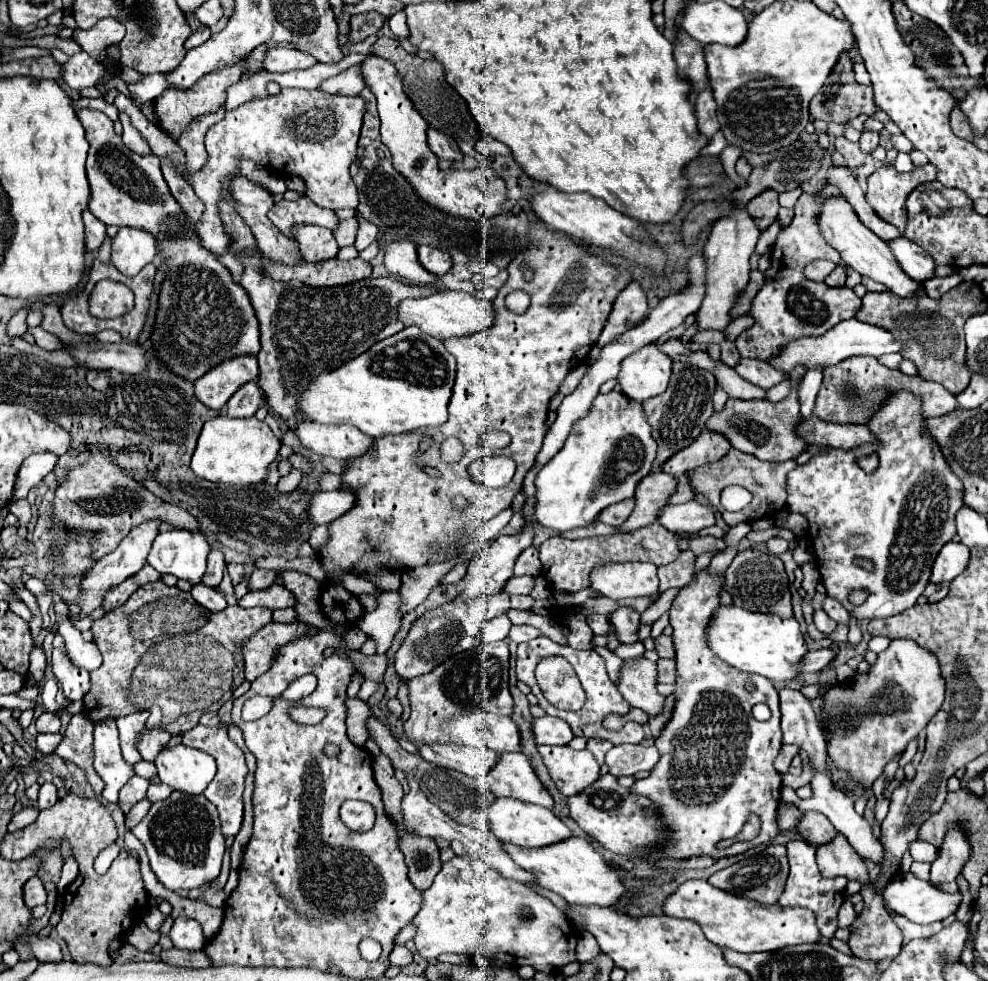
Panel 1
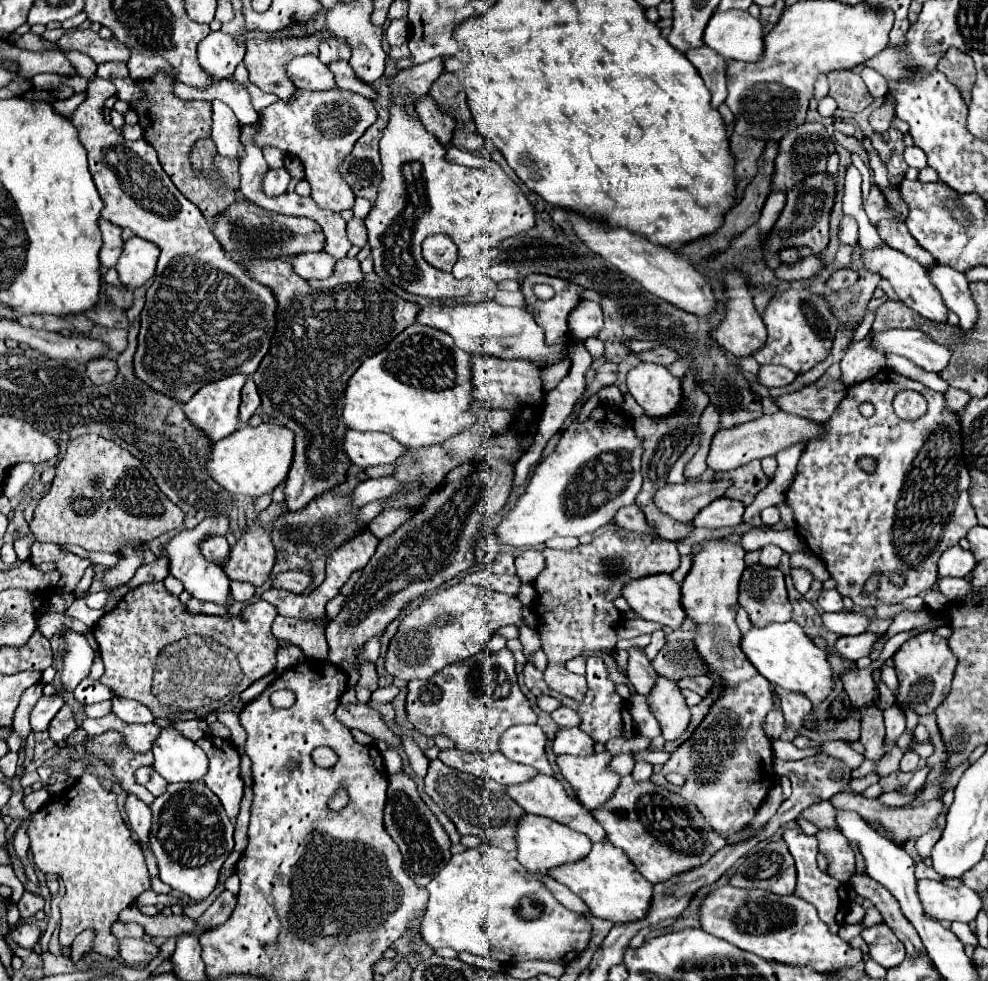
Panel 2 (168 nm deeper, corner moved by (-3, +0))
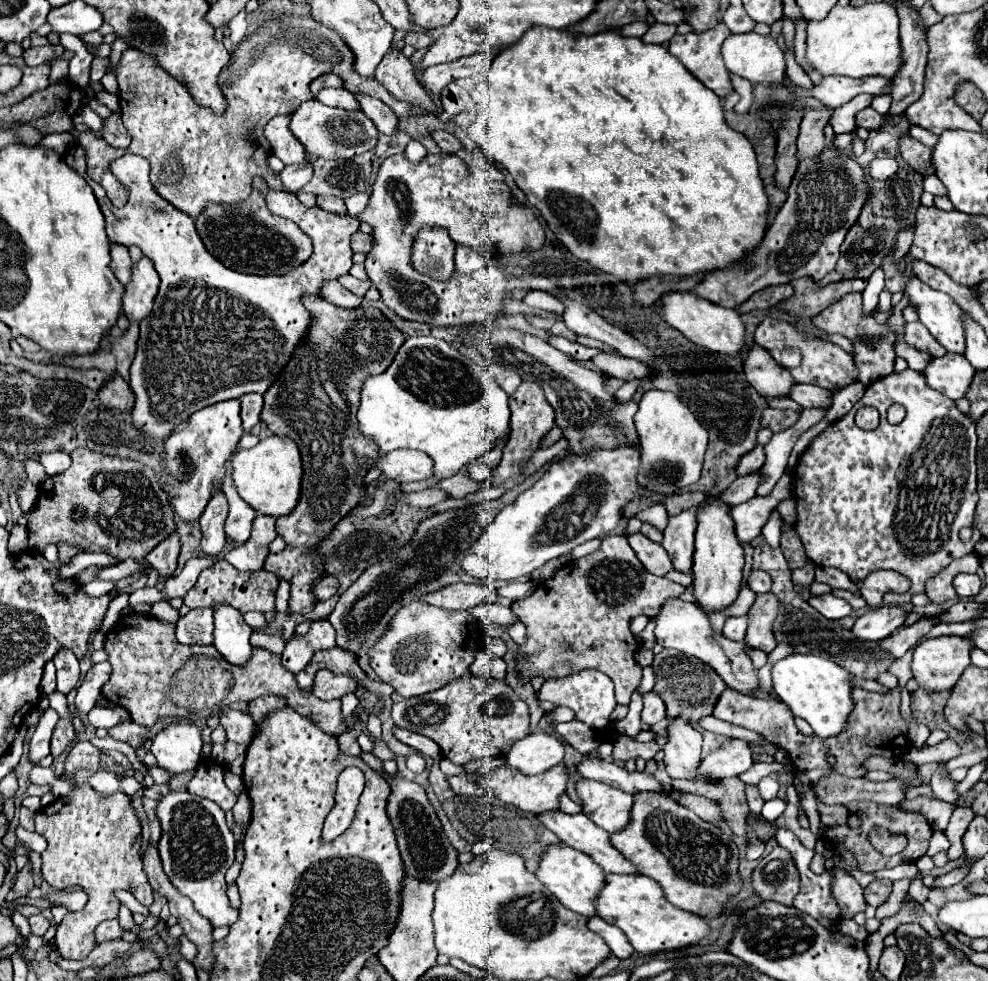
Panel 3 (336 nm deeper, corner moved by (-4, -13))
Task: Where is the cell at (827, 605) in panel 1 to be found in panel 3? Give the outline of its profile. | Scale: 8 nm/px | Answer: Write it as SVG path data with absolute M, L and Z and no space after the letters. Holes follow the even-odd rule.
M825 594L825 596L811 596L809 604L819 610L825 618L829 620L841 620L845 616L849 616L853 610L849 606L849 602L845 602L843 598L837 598L833 594Z

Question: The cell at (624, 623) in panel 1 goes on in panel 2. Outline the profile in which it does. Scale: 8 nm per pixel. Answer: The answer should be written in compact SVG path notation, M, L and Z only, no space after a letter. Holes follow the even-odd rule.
M630 649L630 661L628 661L628 677L632 687L640 693L640 695L650 695L652 687L656 685L658 673L652 669L650 661L644 659L642 649Z

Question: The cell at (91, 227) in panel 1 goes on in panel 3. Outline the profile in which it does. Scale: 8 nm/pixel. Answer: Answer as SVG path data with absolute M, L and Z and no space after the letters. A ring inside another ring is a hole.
M111 244L111 264L109 268L121 284L127 284L131 278L131 258L129 250L123 244Z

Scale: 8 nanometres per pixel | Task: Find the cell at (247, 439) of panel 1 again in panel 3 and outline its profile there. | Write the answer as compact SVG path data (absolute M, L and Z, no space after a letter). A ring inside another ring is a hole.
M269 436L265 440L259 440L259 444L249 450L237 450L231 456L231 466L233 466L231 478L239 496L245 502L249 502L249 506L255 508L259 514L269 514L279 518L295 508L299 500L303 468L301 468L299 448L293 440L279 436Z

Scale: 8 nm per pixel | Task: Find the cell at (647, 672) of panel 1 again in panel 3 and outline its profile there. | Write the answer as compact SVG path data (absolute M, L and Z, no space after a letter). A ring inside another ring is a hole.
M669 720L663 762L671 778L695 778L693 772L699 764L701 742L701 732L687 720Z

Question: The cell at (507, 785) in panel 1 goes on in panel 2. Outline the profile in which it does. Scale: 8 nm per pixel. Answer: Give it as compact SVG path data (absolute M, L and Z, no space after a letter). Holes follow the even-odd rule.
M538 773L536 779L530 779L528 783L522 783L522 785L516 785L516 787L506 787L506 793L524 807L526 813L532 813L532 815L540 815L540 817L548 817L556 823L562 823L574 831L580 831L584 833L592 843L604 843L606 841L606 831L600 827L600 823L594 819L594 815L584 807L580 805L576 799L572 799L560 781L556 781L554 777L548 777L548 775L542 775Z

